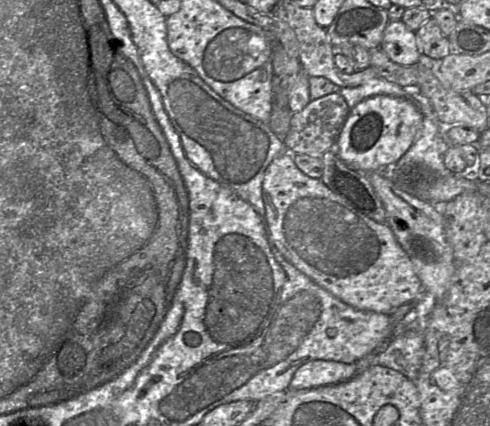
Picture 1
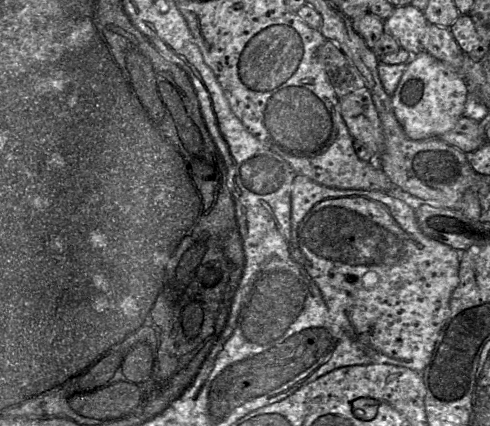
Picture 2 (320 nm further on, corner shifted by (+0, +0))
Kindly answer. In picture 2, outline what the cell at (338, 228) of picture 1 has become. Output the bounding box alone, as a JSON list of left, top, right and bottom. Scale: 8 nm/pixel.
[290,174,460,372]

